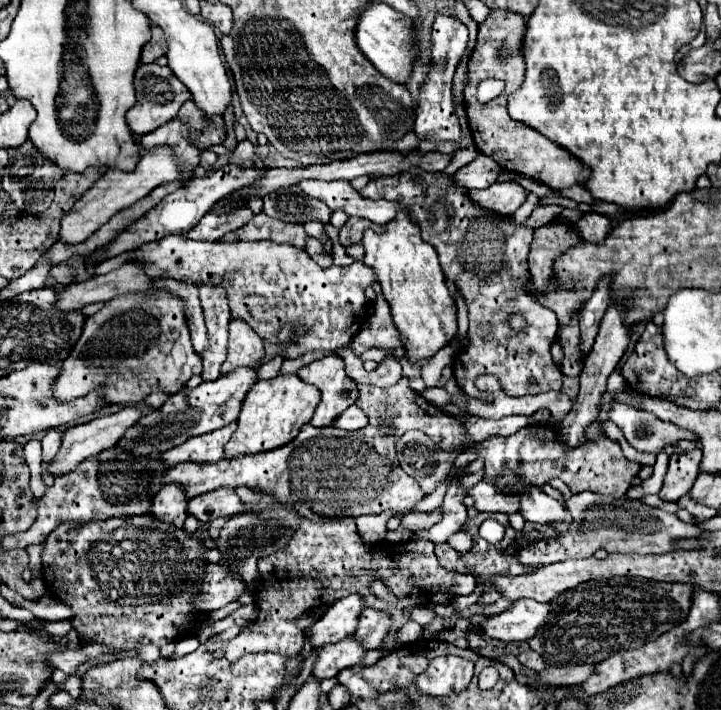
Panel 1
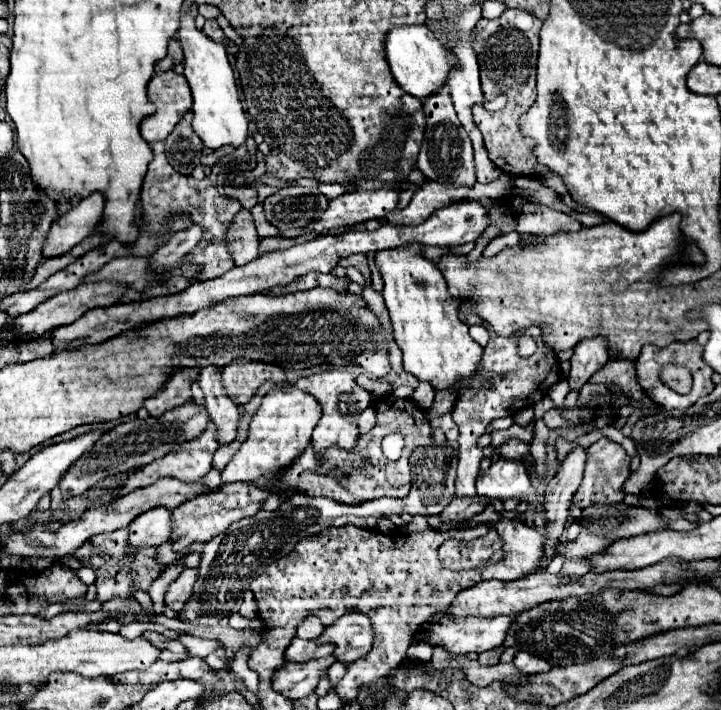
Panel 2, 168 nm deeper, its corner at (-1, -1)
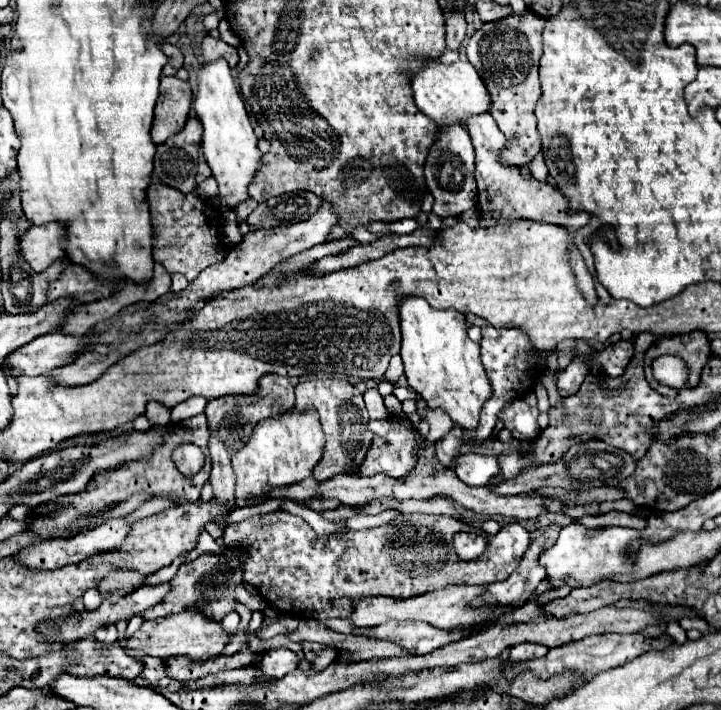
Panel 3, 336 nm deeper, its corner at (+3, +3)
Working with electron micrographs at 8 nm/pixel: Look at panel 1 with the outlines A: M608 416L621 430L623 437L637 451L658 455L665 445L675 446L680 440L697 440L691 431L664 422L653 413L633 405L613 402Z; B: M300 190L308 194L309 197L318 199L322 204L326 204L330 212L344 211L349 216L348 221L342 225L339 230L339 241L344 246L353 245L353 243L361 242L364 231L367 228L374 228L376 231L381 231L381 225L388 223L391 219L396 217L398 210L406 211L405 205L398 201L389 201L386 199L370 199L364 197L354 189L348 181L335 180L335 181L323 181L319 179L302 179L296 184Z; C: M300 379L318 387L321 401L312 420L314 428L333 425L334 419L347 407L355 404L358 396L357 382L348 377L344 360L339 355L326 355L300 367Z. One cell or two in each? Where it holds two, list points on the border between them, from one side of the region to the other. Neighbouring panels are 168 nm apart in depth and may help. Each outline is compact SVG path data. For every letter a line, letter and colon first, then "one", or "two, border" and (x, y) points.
A: one
B: two, border (349, 216), (367, 218), (380, 226)
C: one

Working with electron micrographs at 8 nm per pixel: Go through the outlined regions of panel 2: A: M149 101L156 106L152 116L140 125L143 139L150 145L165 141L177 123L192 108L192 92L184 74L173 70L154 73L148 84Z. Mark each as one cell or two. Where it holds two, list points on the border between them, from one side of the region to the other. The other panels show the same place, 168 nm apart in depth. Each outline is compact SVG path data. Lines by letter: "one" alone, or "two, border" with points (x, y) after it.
A: one

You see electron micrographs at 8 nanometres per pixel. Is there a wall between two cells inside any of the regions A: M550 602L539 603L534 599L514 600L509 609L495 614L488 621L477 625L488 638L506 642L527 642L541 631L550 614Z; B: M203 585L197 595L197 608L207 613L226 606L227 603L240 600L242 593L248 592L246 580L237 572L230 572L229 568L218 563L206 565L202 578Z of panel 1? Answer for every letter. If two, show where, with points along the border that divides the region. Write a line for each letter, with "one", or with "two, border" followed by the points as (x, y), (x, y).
A: one
B: one

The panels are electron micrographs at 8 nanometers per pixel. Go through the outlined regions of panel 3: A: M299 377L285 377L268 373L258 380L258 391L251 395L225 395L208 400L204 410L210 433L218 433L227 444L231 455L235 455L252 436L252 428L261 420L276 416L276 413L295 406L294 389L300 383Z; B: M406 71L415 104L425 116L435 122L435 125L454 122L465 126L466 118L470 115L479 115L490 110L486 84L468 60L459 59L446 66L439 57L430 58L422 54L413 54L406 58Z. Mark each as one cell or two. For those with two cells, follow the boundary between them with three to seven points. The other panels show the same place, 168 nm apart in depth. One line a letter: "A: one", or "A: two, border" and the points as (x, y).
A: one
B: one

